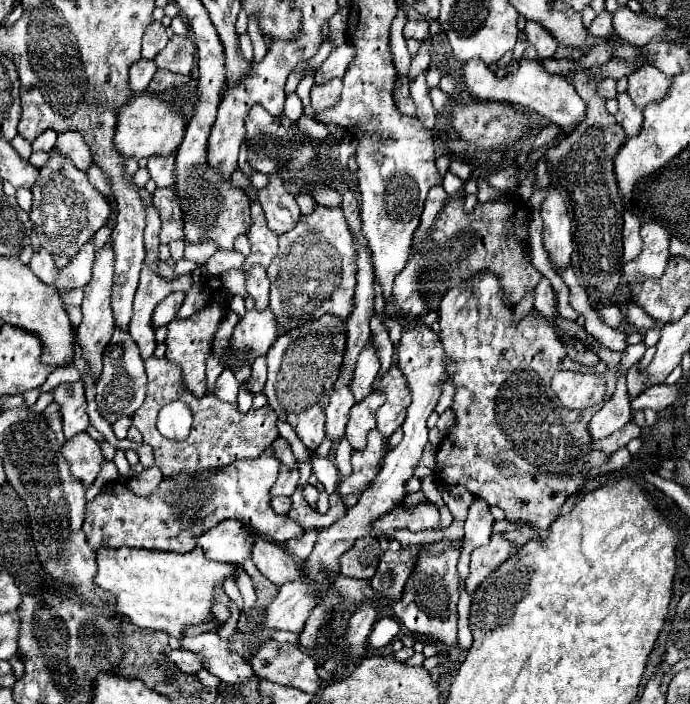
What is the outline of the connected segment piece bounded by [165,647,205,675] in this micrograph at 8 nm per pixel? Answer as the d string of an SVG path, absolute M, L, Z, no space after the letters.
M165 647L165 655L167 655L173 663L177 663L177 667L179 667L183 673L197 675L201 669L205 669L203 659L201 659L197 653L191 653L191 651L185 651L185 649Z

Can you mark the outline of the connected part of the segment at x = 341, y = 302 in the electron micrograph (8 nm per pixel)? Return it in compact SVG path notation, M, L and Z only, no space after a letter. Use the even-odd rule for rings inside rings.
M317 205L311 215L301 215L291 233L279 235L279 253L267 267L267 273L271 279L269 309L281 323L283 333L325 313L333 313L343 319L351 313L357 269L355 259L357 251L341 207ZM289 239L295 245L291 245Z

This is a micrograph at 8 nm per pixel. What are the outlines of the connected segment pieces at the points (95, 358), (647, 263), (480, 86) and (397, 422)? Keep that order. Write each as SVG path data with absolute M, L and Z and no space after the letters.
M107 241L95 255L95 265L93 265L93 277L85 287L85 297L83 297L83 321L77 327L79 333L79 343L83 347L83 357L87 359L87 363L93 369L93 375L99 377L101 373L101 355L103 349L107 347L111 335L113 335L113 327L115 327L115 319L113 319L113 311L111 311L111 285L113 285L113 267L115 267L115 253L111 249L111 241Z
M649 221L641 225L641 239L643 239L643 251L635 261L629 261L623 269L623 285L629 285L631 279L641 277L661 277L665 271L665 265L669 261L669 231L657 221Z
M525 55L519 61L519 71L515 75L507 75L503 79L497 79L487 69L487 65L483 61L471 59L469 63L463 65L463 81L465 81L467 91L473 97L487 99L487 101L509 101L509 103L515 103L515 105L523 105L523 107L527 107L531 111L537 111L539 115L547 117L551 123L561 127L563 133L571 133L573 125L579 123L585 117L587 107L585 107L585 101L577 95L575 87L559 75L545 73L537 59L529 59Z
M397 365L383 375L377 389L387 395L385 403L377 409L377 429L389 437L405 421L405 411L411 405L411 389L407 389L407 379Z

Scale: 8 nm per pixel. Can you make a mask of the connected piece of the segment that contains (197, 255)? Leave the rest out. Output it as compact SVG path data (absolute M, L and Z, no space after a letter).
M203 241L203 243L187 243L185 245L185 259L193 263L205 263L213 253L217 251L213 241Z

